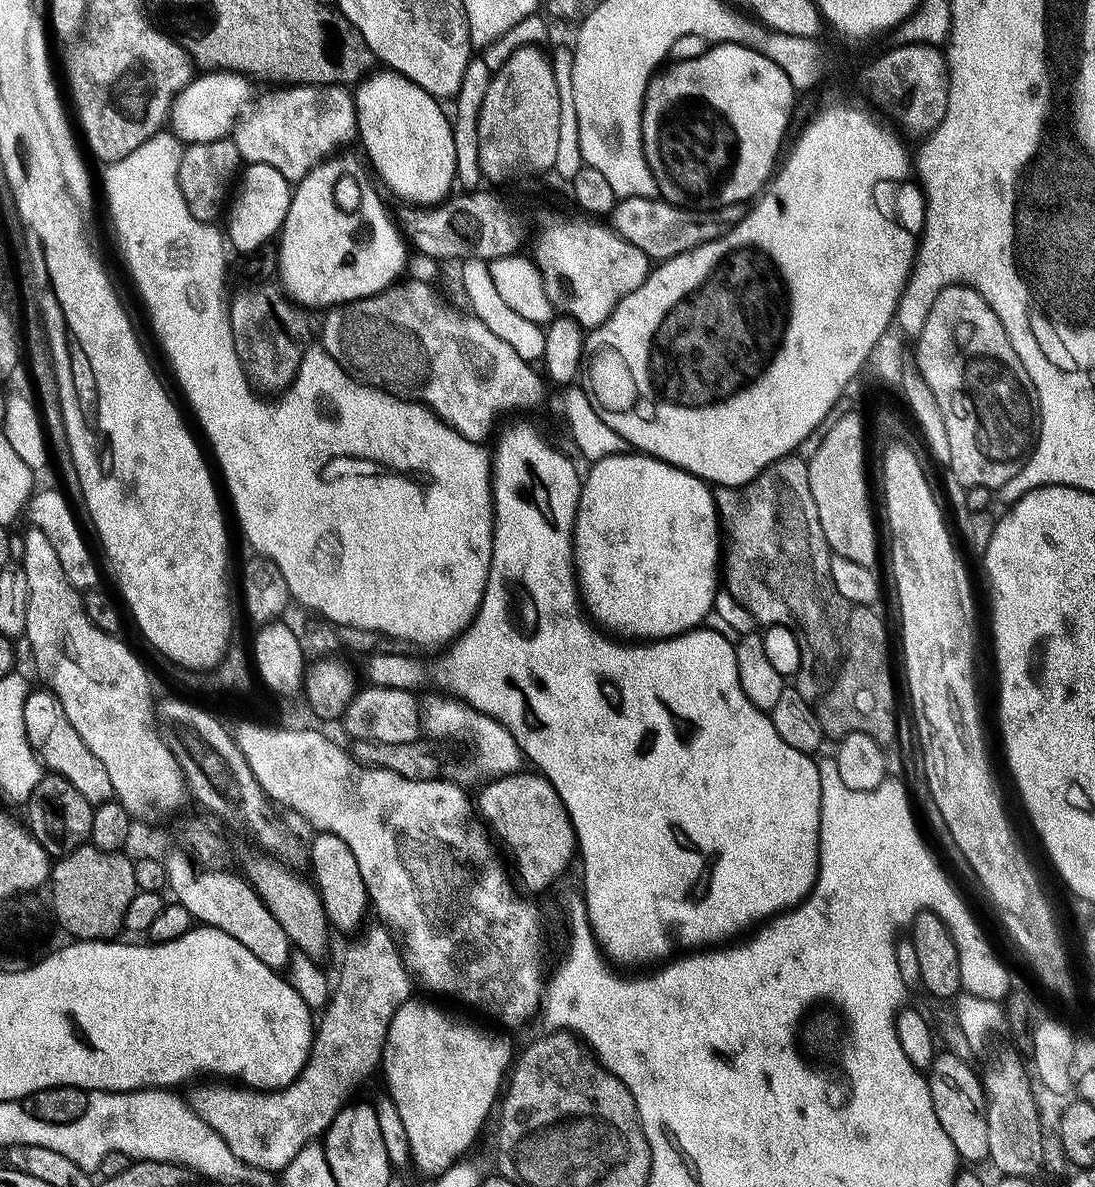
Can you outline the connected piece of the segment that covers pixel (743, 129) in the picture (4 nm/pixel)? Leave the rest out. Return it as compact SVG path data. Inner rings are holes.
M712 44L705 47L704 52L698 54L698 58L677 60L661 67L646 86L644 105L642 106L642 150L646 154L650 174L654 174L657 193L669 204L697 210L721 206L740 206L745 203L743 200L751 201L772 179L772 173L781 159L782 149L785 147L784 135L788 132L788 119L792 116L792 95L794 95L794 89L790 78L786 78L786 74L779 66L770 62L770 58L741 44Z

